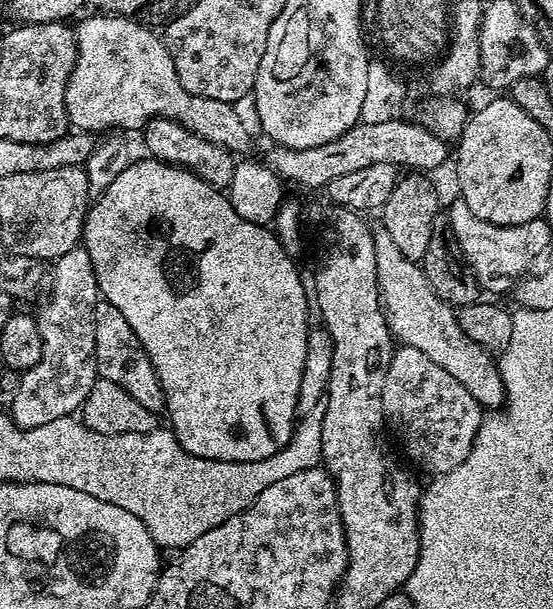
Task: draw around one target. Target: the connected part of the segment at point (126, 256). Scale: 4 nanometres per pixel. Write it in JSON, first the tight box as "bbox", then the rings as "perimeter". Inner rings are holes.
{"bbox":[81,158,309,462],"perimeter":[[[148,158],[121,170],[109,190],[105,190],[105,194],[101,194],[88,207],[81,244],[92,259],[100,297],[121,310],[125,322],[133,326],[133,334],[137,334],[145,354],[149,354],[153,370],[157,370],[161,390],[165,390],[165,416],[171,419],[169,427],[177,442],[181,442],[181,446],[197,458],[221,462],[257,462],[277,454],[291,439],[297,423],[301,370],[305,370],[305,342],[309,325],[305,290],[301,290],[300,269],[295,268],[296,261],[283,248],[274,231],[262,223],[254,224],[246,216],[237,214],[230,199],[220,189],[197,178],[197,174]]]}

